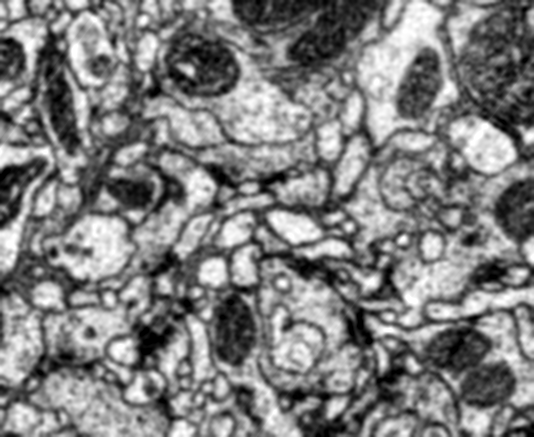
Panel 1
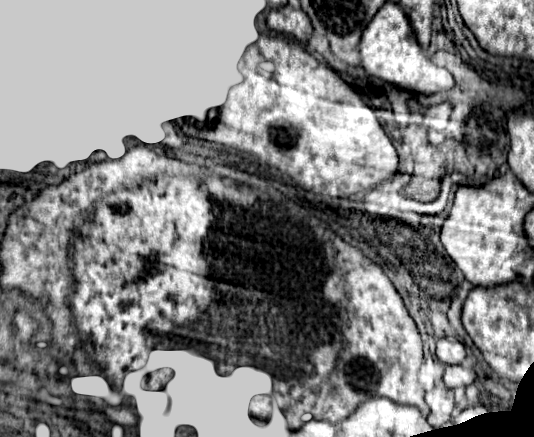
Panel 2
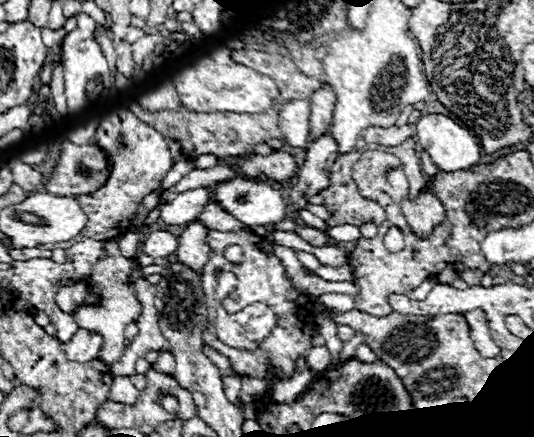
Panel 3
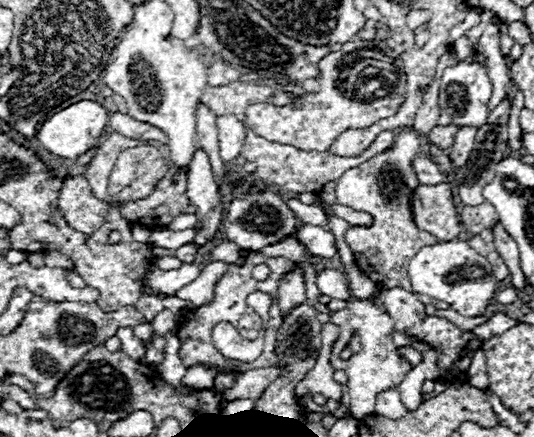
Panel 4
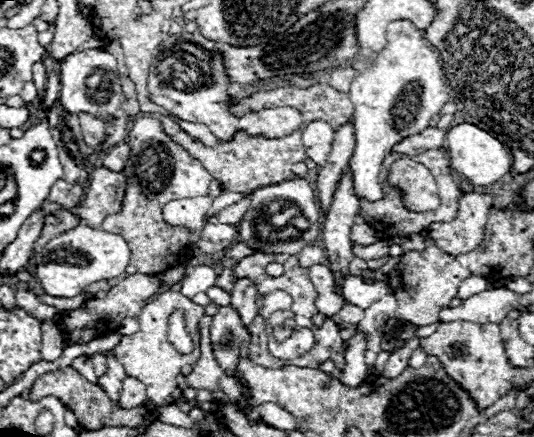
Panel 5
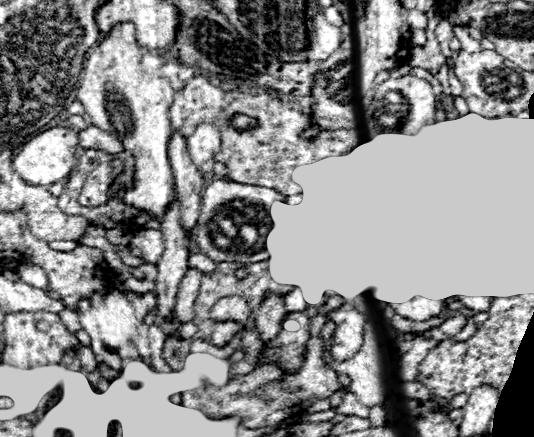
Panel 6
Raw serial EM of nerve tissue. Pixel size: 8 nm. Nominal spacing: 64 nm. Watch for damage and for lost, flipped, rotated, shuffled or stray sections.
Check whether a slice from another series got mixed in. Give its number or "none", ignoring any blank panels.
2

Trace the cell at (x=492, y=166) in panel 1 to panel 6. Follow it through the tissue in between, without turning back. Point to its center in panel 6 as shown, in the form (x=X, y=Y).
(x=48, y=159)

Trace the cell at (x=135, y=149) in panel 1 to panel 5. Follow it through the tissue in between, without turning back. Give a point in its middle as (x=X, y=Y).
(x=116, y=160)

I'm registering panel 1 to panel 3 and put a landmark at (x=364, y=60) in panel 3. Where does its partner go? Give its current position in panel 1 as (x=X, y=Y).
(x=391, y=70)

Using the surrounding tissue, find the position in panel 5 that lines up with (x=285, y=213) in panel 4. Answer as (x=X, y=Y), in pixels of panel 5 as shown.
(x=258, y=212)

